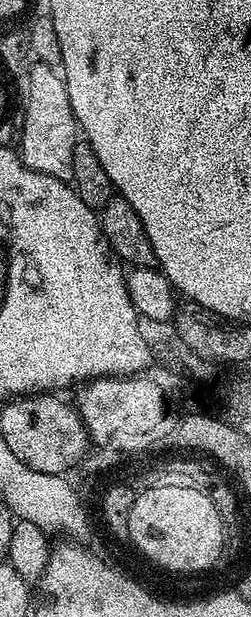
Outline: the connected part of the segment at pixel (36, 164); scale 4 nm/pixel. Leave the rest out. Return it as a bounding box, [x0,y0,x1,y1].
[18,66,78,181]

